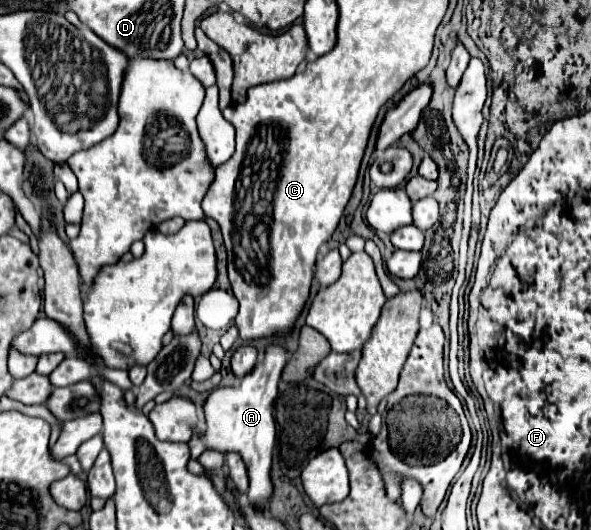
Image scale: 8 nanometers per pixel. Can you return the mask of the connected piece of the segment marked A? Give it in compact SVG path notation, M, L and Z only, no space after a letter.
M269 344L265 350L265 358L259 364L255 364L255 368L245 378L241 378L241 386L211 390L203 404L205 430L189 440L191 458L201 456L205 450L217 450L221 454L239 452L241 460L247 464L247 476L249 476L247 500L257 510L265 510L273 494L269 476L271 456L275 446L273 402L277 398L277 384L285 362L287 362L287 348L279 344Z

